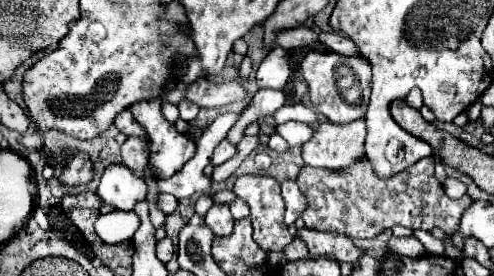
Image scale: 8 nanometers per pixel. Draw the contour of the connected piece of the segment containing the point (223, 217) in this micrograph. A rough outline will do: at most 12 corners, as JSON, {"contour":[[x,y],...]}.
{"contour":[[215,205],[205,223],[217,237],[233,233],[229,205]]}

